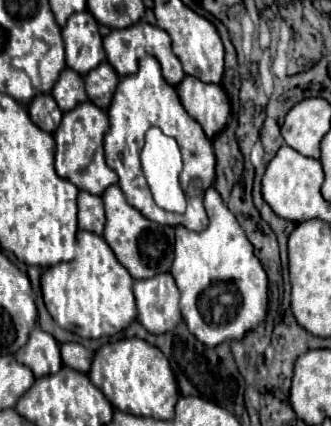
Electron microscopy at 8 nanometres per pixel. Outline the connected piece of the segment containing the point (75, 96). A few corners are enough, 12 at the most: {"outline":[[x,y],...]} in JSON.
{"outline":[[62,71],[52,95],[64,113],[88,101],[84,79]]}

